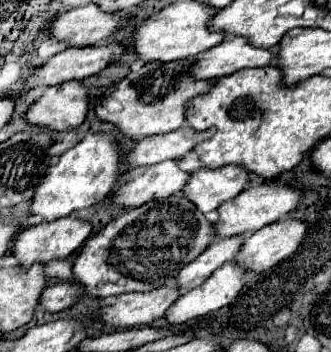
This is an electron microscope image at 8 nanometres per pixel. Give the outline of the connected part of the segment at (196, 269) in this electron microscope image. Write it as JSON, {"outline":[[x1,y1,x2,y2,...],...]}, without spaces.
{"outline":[[228,236,228,240,216,240,212,242,194,262,190,262,186,268,178,274,178,286,182,290,192,290,200,286,220,264,230,262,236,252,240,252,246,236]]}

